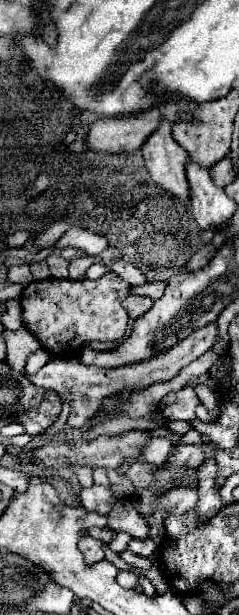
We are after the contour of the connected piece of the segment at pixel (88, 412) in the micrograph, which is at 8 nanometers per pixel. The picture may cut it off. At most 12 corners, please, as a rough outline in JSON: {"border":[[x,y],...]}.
{"border":[[216,322],[166,354],[122,368],[52,358],[26,378],[72,404],[80,430],[102,402],[168,382],[208,352]]}

